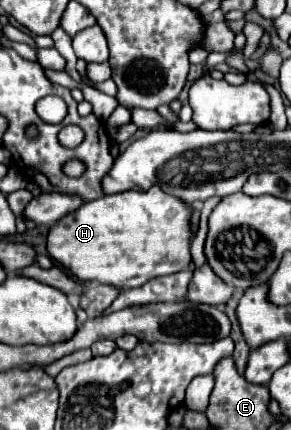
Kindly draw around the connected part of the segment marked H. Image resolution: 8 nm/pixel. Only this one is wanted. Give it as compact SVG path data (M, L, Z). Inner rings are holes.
M158 186L148 192L120 192L102 196L98 200L90 200L80 208L80 212L74 212L72 216L64 216L60 224L50 228L48 234L48 254L58 264L62 264L72 276L76 276L80 282L98 280L100 284L114 284L118 288L134 288L140 284L146 284L152 278L168 276L180 270L186 270L192 262L190 256L190 242L192 242L192 208L190 204L182 202L176 196L170 196L162 192Z

